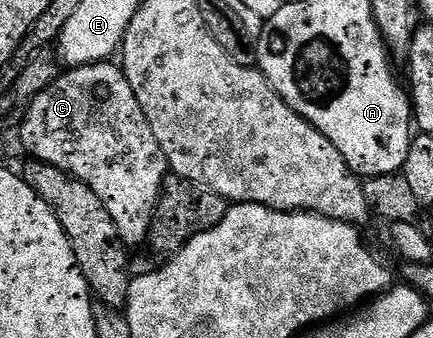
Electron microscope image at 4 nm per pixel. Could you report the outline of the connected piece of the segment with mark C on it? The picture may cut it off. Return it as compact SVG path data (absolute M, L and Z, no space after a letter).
M117 63L85 64L63 71L29 104L21 132L25 150L37 163L51 164L76 177L104 202L104 210L112 214L123 245L147 243L168 165L164 150L160 150L160 142L156 142L156 134L152 134L152 126L148 126L148 118L144 118L144 110L140 110L140 102L136 102L136 94L132 94L132 86L128 86L128 78Z

